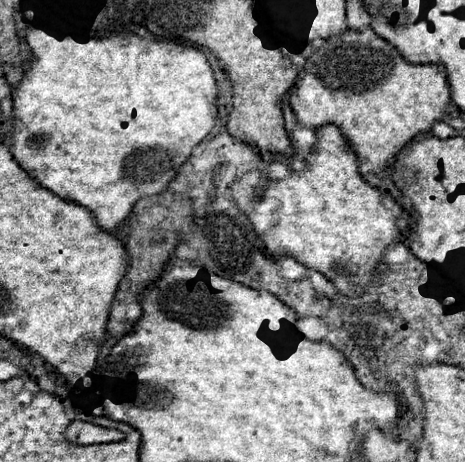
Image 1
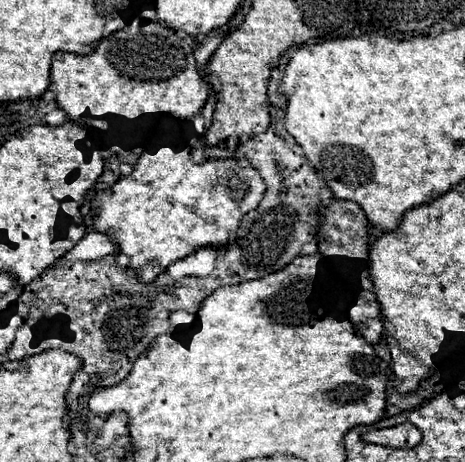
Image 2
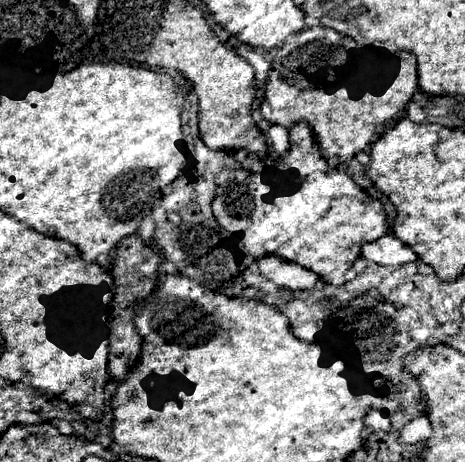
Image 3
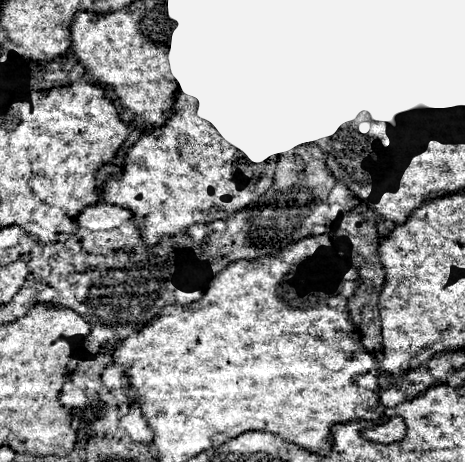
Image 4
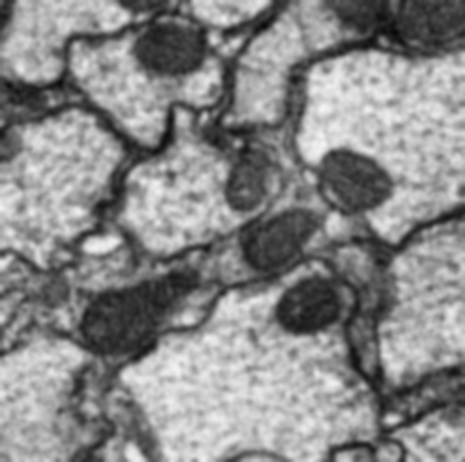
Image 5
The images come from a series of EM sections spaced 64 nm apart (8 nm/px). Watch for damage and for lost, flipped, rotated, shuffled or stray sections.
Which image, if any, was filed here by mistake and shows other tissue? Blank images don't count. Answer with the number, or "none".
none

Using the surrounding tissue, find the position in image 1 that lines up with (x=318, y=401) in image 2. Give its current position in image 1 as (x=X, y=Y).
(x=166, y=401)

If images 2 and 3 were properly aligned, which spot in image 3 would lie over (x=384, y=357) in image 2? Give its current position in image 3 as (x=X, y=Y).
(x=113, y=389)

